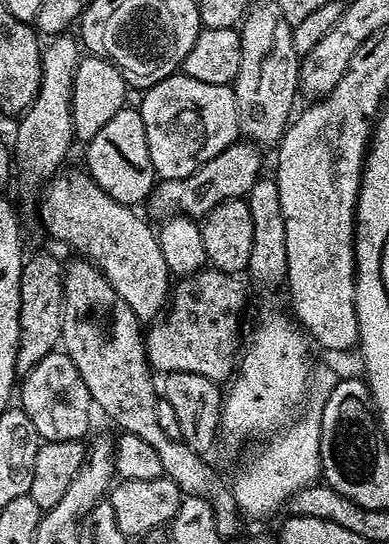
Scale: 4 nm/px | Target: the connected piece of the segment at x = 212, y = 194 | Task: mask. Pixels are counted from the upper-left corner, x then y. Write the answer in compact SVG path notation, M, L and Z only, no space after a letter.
M235 140L231 146L224 148L208 164L204 164L196 172L186 178L168 178L159 181L150 193L148 206L163 216L187 215L194 220L205 219L216 204L233 198L245 198L250 193L252 184L263 173L263 151L249 140Z

